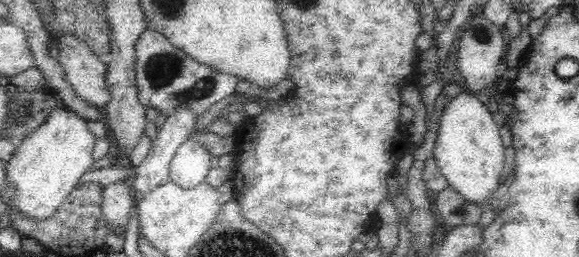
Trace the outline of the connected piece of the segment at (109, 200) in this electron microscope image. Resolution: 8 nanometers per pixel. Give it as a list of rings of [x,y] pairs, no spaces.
[[[118,181],[103,187],[101,210],[109,229],[125,229],[129,209],[133,203],[133,191],[129,181]]]

